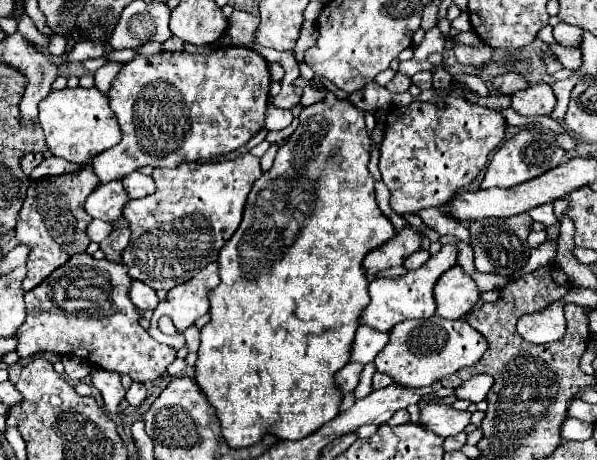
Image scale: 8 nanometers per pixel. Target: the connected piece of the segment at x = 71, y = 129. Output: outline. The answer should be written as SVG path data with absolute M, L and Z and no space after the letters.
M63 88L53 90L39 102L39 122L45 132L49 152L75 164L85 164L93 156L121 142L121 130L107 94L97 88Z

